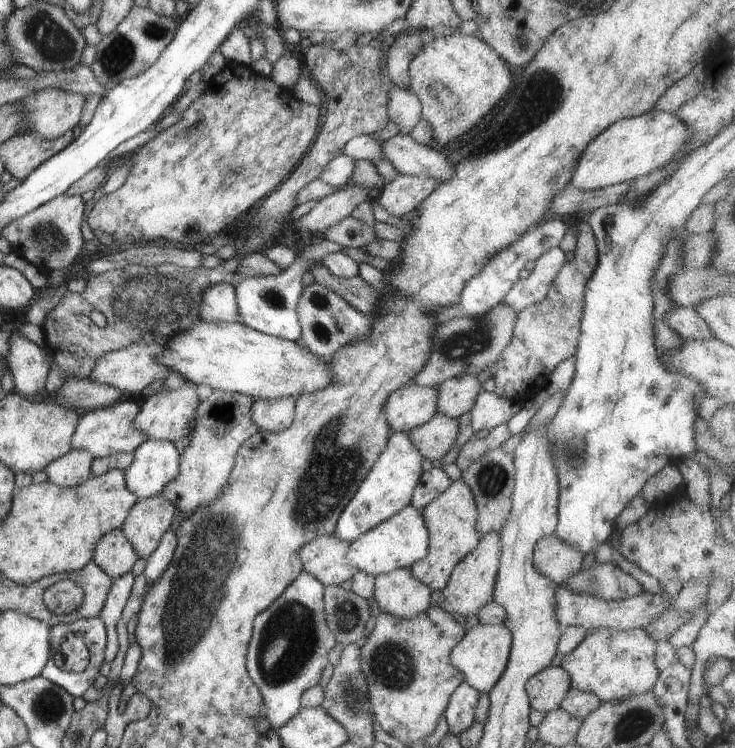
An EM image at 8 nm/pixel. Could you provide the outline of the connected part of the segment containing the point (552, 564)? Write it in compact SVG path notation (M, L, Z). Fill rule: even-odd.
M555 532L535 544L533 563L536 570L546 575L556 586L562 585L569 576L580 570L582 562L583 552L577 546L558 538Z

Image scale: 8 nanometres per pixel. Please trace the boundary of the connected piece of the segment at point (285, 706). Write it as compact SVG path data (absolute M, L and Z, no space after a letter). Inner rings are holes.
M302 571L287 587L282 594L274 600L274 604L264 610L254 620L254 636L248 648L248 674L254 684L262 693L263 703L266 708L264 716L271 724L270 729L276 732L281 729L301 709L301 696L305 690L318 685L322 670L328 666L329 652L337 643L336 637L328 628L325 619L325 602L323 599L324 585L309 572Z

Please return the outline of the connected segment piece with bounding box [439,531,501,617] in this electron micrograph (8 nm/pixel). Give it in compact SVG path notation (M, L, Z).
M490 531L481 535L478 546L474 547L452 571L448 584L441 590L443 601L439 605L446 612L462 614L462 616L477 614L478 609L494 601L494 583L499 571L501 555L500 533Z

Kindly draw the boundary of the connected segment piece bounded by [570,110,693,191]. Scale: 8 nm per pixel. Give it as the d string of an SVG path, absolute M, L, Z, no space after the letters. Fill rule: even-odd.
M648 112L638 118L618 120L590 142L574 169L570 184L578 190L591 191L616 183L632 182L673 161L691 140L693 130L676 113Z

